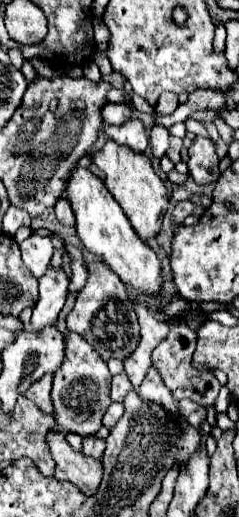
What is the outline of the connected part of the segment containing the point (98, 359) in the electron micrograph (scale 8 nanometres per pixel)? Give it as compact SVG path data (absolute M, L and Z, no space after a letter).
M69 295L67 303L59 315L59 321L57 321L59 331L65 335L67 351L65 351L65 361L55 371L55 379L53 379L53 391L51 391L53 417L65 433L77 433L81 437L89 437L99 431L99 427L103 423L103 415L111 403L111 399L109 399L111 373L109 373L103 357L99 353L95 353L93 347L79 333L71 333L69 329L65 329L65 315L71 311L73 303L75 303L75 295Z

